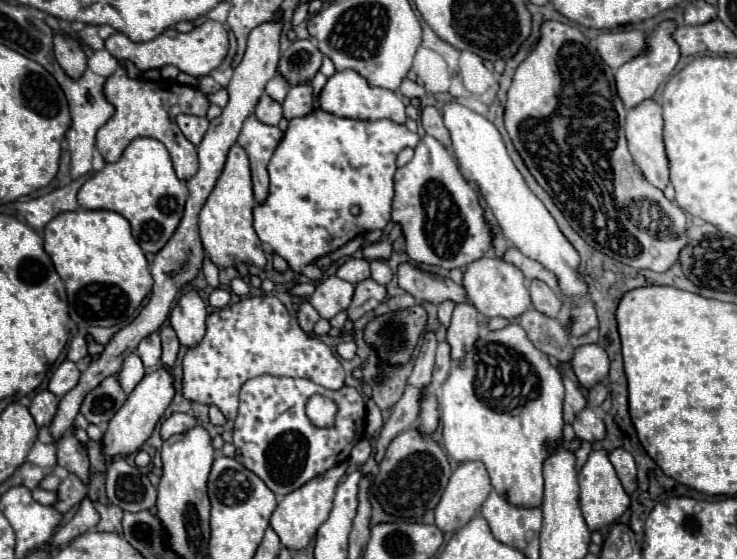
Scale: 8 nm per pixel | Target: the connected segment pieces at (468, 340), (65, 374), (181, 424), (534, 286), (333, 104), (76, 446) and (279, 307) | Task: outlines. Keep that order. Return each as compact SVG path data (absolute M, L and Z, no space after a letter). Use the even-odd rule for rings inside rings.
M468 301L456 303L452 321L448 327L448 335L446 335L446 341L452 347L452 359L460 361L460 357L464 357L464 353L468 353L468 349L472 349L472 341L476 341L476 337L478 337L476 307Z
M66 359L64 363L60 363L60 365L54 369L54 373L52 373L52 377L50 377L50 383L48 383L48 389L50 389L54 395L62 397L64 393L68 393L70 389L76 387L78 379L80 379L80 371L78 371L76 363Z
M172 413L160 427L160 437L166 441L168 437L176 435L176 433L184 433L188 431L192 425L196 425L196 419L192 415L186 413Z
M530 281L530 297L534 309L540 309L542 313L548 313L548 317L556 317L558 311L562 309L560 297L544 283L544 281Z
M354 69L336 71L332 77L328 77L324 89L320 91L318 101L320 101L320 109L324 109L326 113L332 113L336 117L366 119L366 121L392 119L392 121L400 121L400 123L406 121L406 111L404 111L404 103L402 103L400 95L390 89L368 85L368 81Z
M70 431L56 443L58 449L58 465L64 467L68 473L74 473L80 477L84 485L90 481L90 463L88 463L88 453L86 445L82 445Z
M274 295L246 297L234 305L228 305L220 311L214 311L206 319L206 335L204 339L188 349L184 357L184 379L182 379L182 395L194 403L216 405L226 415L226 419L234 419L238 415L238 393L244 381L258 375L278 375L278 377L306 377L326 389L342 389L344 387L344 369L334 357L332 349L322 343L318 337L308 337L296 317L288 313L288 309Z

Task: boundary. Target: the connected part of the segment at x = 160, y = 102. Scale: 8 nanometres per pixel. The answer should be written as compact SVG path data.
M118 67L106 79L104 95L116 107L114 115L108 119L108 123L104 127L98 129L98 135L96 135L96 147L98 147L100 155L104 157L104 161L108 161L108 163L118 161L132 139L152 137L166 145L166 149L172 157L172 163L174 163L174 171L180 181L188 181L198 171L196 147L184 137L184 133L180 133L180 129L176 125L176 115L180 115L180 113L206 115L210 103L208 103L206 95L202 95L202 91L198 91L196 87L180 85L180 83L168 85L162 81L160 83L154 81L154 85L152 85L144 79L130 79L126 75L126 69Z

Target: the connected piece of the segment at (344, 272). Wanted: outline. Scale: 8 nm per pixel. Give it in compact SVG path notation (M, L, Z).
M348 259L344 265L338 267L336 275L344 281L350 281L350 283L360 283L364 279L370 277L370 265L366 259Z

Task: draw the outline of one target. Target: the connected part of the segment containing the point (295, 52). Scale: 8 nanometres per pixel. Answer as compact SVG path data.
M298 39L282 53L280 73L288 77L290 85L296 85L302 81L310 81L320 69L320 63L322 63L322 53L318 45L310 39L306 41Z

